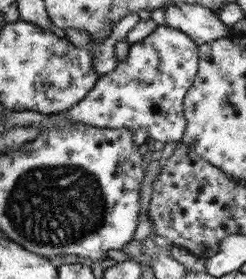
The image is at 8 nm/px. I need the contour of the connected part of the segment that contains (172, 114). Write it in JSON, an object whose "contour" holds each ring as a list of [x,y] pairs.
{"contour":[[[157,26],[141,41],[132,43],[124,60],[112,72],[99,76],[90,92],[76,106],[48,118],[61,116],[96,128],[144,128],[147,138],[162,144],[180,142],[186,122],[182,100],[194,80],[198,64],[198,46],[180,30]]]}

